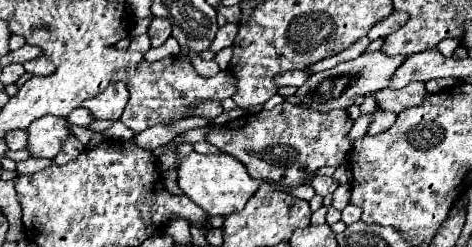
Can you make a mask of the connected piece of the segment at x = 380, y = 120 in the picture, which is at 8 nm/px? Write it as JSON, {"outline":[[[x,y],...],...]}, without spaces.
{"outline":[[[381,110],[379,114],[375,114],[375,122],[371,122],[369,134],[375,136],[375,134],[381,134],[381,132],[389,130],[389,128],[395,124],[395,120],[397,120],[397,114],[391,114],[391,112]]]}

